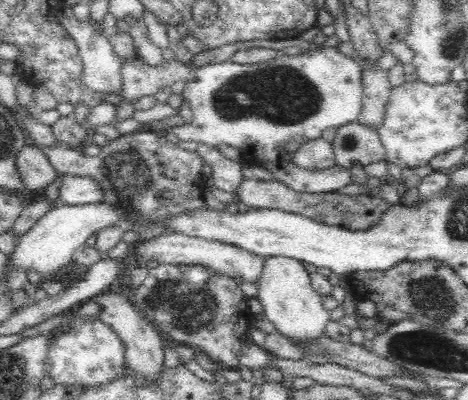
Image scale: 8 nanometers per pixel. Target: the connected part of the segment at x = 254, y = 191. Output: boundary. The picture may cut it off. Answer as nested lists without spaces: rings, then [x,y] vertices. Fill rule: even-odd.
[[[246,178],[242,181],[240,188],[238,188],[237,199],[238,202],[246,204],[249,209],[276,209],[290,212],[310,218],[320,224],[338,226],[350,231],[366,230],[380,218],[380,214],[390,205],[382,201],[375,192],[362,192],[361,194],[354,194],[353,196],[335,192],[326,194],[306,194],[296,192],[276,180],[263,181],[260,179]]]

